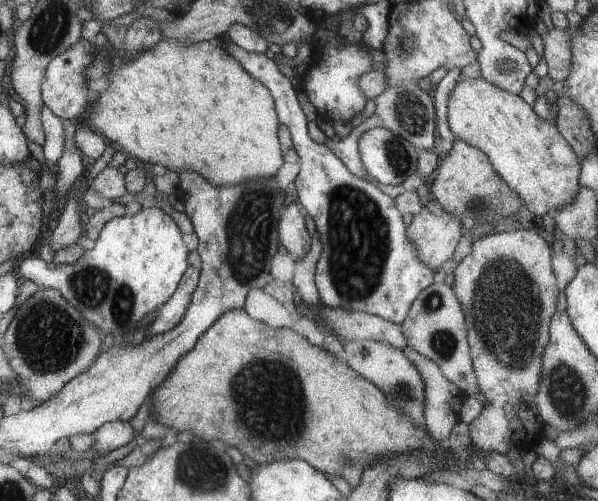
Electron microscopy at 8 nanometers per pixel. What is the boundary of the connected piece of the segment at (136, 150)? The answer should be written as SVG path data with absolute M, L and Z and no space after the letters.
M99 31L93 44L105 47L111 53L112 70L107 74L109 86L99 94L84 117L111 142L125 148L143 166L159 163L167 169L180 173L194 171L205 177L213 186L235 186L249 179L268 179L277 175L283 161L284 150L279 144L277 130L280 120L269 89L251 76L214 41L192 45L162 38L149 50L135 57L115 55L106 35Z

